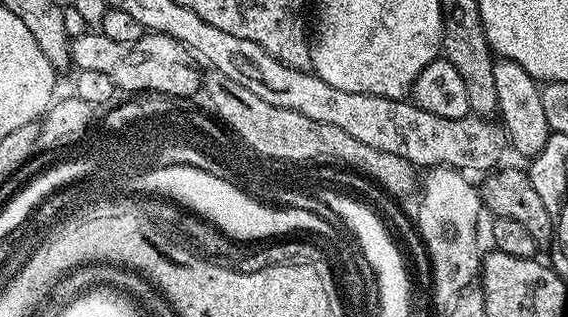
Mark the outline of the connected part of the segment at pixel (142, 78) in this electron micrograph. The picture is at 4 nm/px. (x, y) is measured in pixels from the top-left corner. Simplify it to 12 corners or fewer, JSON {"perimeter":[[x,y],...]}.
{"perimeter":[[100,31],[72,38],[78,70],[127,93],[189,99],[203,85],[194,54],[162,33],[126,47]]}

